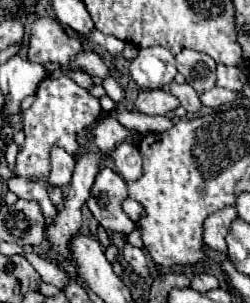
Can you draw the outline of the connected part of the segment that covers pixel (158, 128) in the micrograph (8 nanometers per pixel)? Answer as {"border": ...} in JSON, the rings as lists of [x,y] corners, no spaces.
{"border":[[[117,106],[115,108],[115,118],[127,126],[127,128],[135,128],[139,134],[151,134],[151,132],[165,132],[169,130],[173,124],[169,118],[165,116],[147,116],[147,114],[131,114],[129,110]]]}

